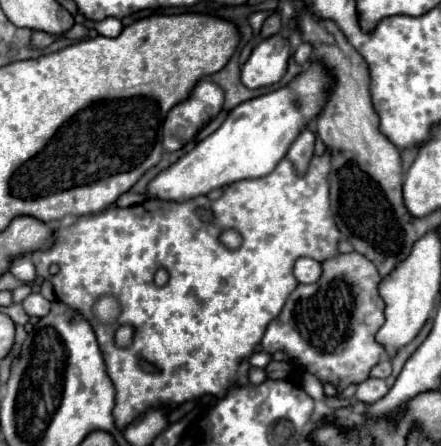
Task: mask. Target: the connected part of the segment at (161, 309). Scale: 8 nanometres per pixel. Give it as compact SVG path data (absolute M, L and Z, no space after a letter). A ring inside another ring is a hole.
M325 152L323 156L313 156L305 176L297 176L291 162L283 158L271 174L255 180L233 182L217 200L209 200L207 196L197 196L185 202L149 198L129 208L111 206L99 214L79 216L73 224L57 226L55 244L49 250L31 254L37 274L51 280L57 300L81 314L93 326L99 348L103 352L107 376L115 388L113 418L119 430L123 430L149 406L169 404L169 408L175 408L203 394L223 398L231 390L231 386L237 382L237 368L241 360L253 354L255 346L263 338L267 324L275 316L279 316L287 296L297 286L297 280L293 276L295 260L301 256L309 256L323 262L327 260L327 256L339 254L339 230L335 228L329 212L329 166L329 152ZM201 206L213 210L215 220L211 224L199 220L195 210ZM225 230L237 230L241 234L243 242L239 248L229 250L221 244L219 236ZM51 264L59 266L59 272L55 276L49 274ZM157 268L165 268L171 276L163 288L157 288L153 282ZM105 294L115 296L121 304L121 316L117 318L117 322L107 326L97 322L91 312L95 300ZM125 324L133 326L137 332L133 334L131 346L119 348L115 346L115 332L119 326ZM139 356L155 364L159 372L149 374L141 370Z

